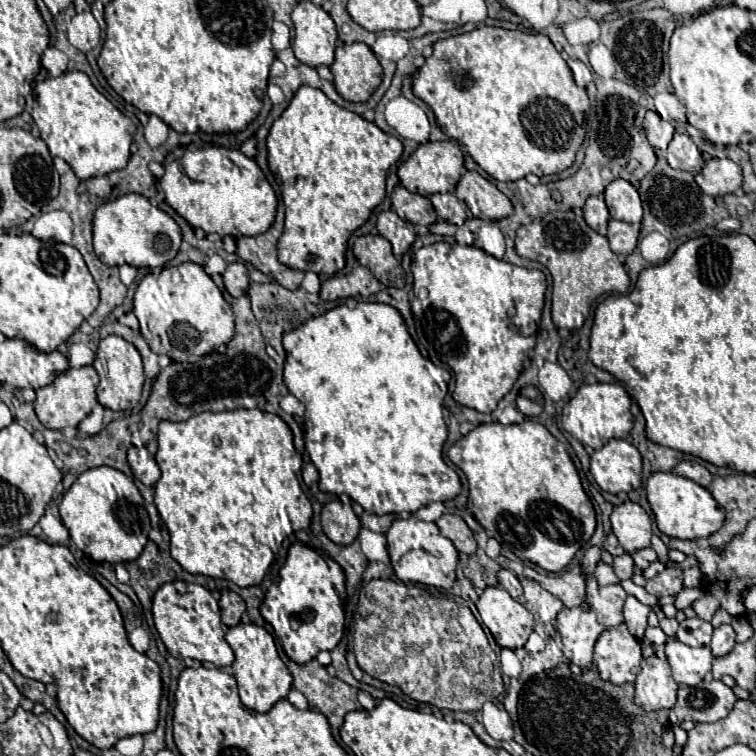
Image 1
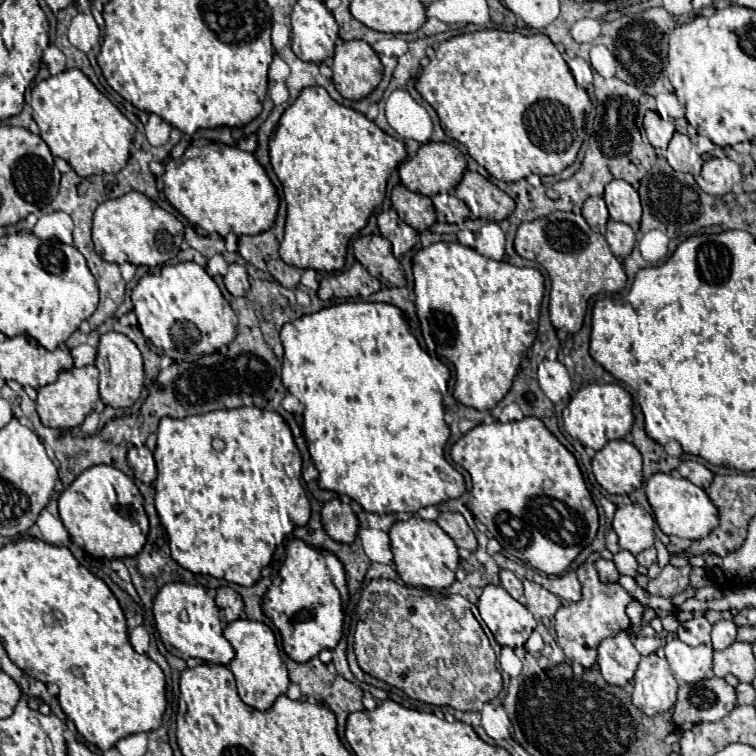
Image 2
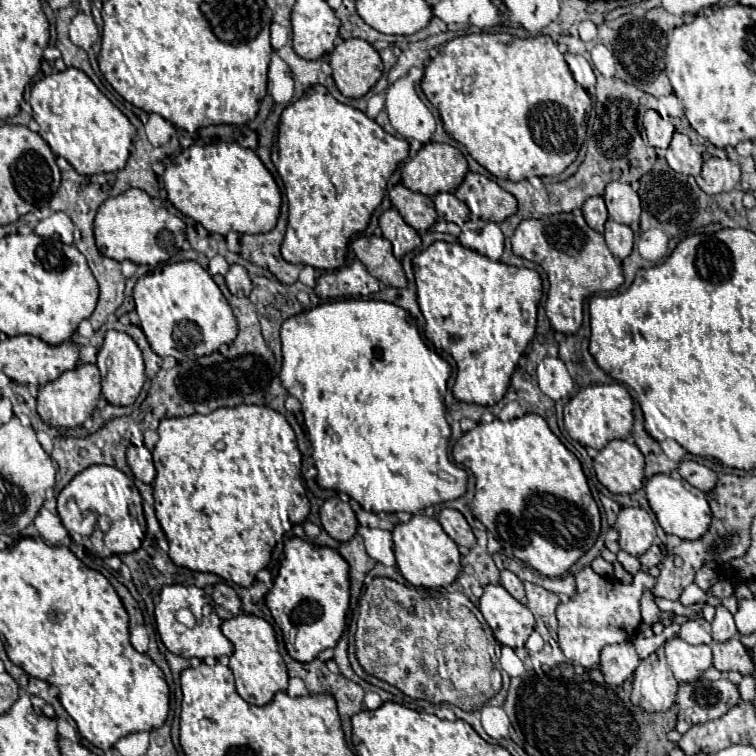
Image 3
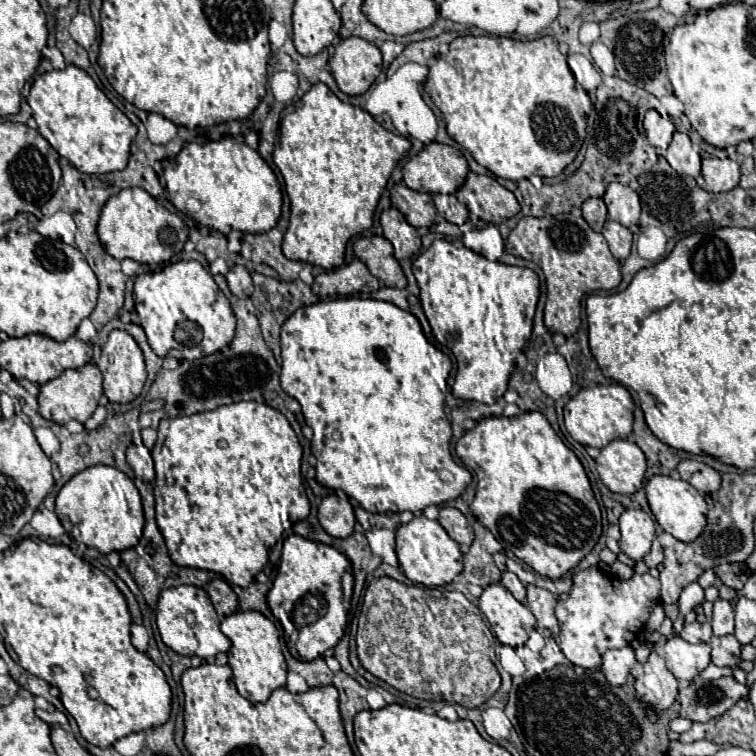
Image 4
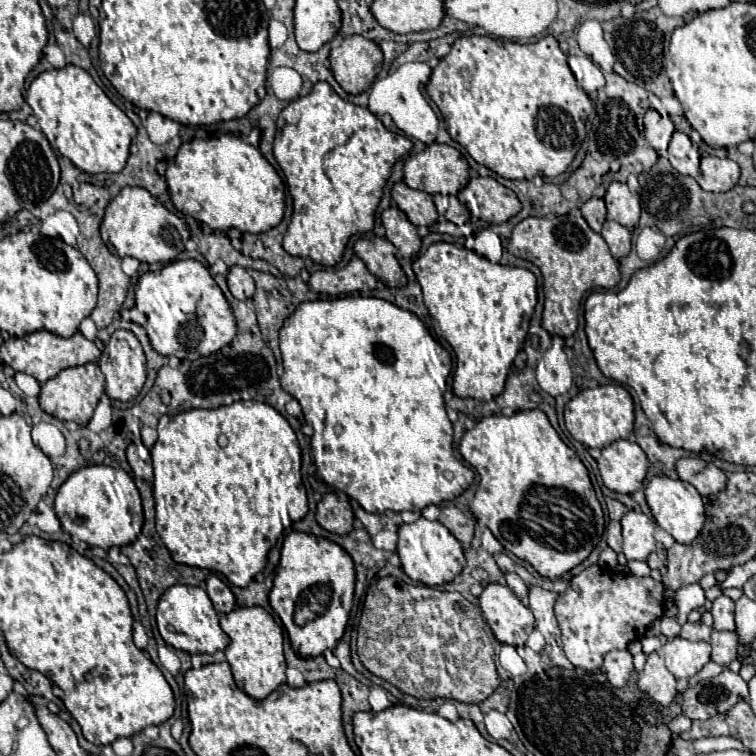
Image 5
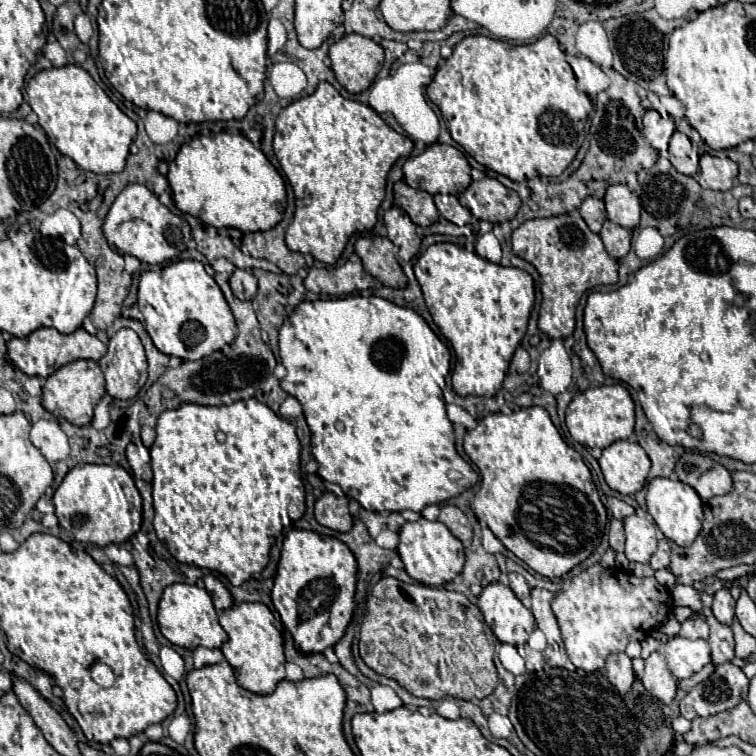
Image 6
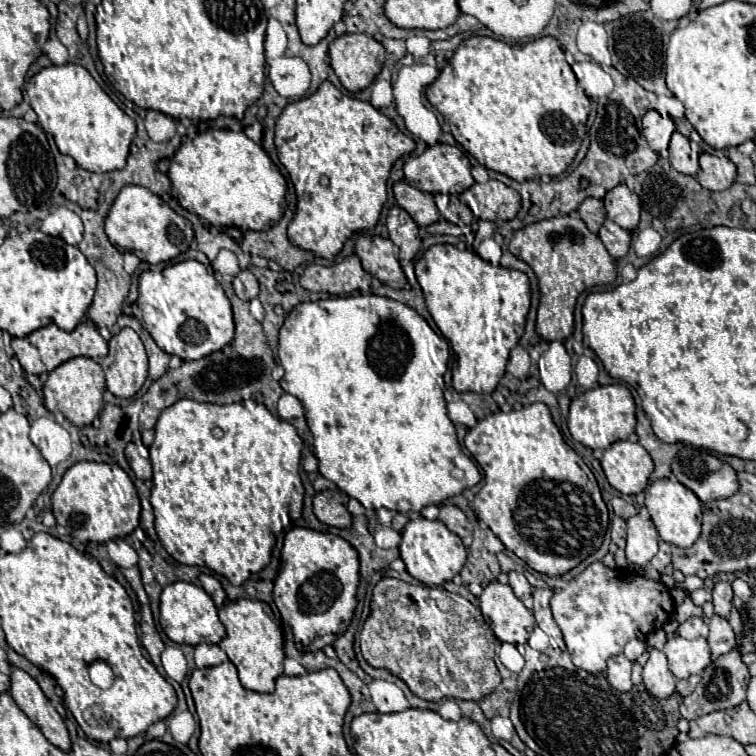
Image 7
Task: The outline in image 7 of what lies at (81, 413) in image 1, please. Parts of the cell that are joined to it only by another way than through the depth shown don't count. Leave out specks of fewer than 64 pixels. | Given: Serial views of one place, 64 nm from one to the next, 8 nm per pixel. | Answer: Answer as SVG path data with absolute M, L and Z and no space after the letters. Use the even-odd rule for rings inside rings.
M78 356L60 364L48 374L48 380L44 384L44 404L52 412L54 408L62 412L64 418L70 420L74 426L88 426L94 422L94 418L100 414L104 406L104 400L102 400L104 390L106 390L106 382L104 382L104 372L100 364L92 358Z

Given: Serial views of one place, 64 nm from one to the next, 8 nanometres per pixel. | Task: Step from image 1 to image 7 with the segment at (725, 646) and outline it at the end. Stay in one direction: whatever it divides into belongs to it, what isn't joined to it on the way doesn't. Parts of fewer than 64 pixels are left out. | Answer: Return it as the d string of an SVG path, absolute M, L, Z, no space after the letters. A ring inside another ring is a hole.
M720 580L714 584L712 588L712 594L714 594L714 610L716 614L720 614L722 618L728 618L730 610L732 610L732 588L728 582Z

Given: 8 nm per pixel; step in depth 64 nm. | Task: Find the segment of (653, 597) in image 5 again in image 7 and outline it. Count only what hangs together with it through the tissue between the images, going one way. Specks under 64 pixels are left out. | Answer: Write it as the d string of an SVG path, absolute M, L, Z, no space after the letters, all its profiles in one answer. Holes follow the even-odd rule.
M602 562L590 564L562 590L554 592L550 608L572 662L590 674L602 672L606 660L622 654L628 640L636 636L646 640L652 630L662 628L674 616L674 600L662 582L648 580L632 570L610 570Z

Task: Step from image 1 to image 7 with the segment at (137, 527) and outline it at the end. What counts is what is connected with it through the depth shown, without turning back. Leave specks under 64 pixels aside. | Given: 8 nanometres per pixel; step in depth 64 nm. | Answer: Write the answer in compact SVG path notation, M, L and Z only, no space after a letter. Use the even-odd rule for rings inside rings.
M78 462L66 470L52 494L52 512L58 526L64 526L80 542L104 544L128 536L140 520L140 500L128 474L118 464Z

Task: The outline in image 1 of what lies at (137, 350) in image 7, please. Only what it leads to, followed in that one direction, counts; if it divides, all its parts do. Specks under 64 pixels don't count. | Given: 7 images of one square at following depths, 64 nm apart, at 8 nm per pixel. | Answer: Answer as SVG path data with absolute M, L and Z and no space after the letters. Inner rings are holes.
M104 336L98 344L96 350L96 360L94 360L94 368L98 370L100 376L100 384L98 384L98 402L104 408L110 410L130 410L138 404L142 387L145 381L144 370L142 370L142 358L136 350L134 344L130 344L128 340L124 340L122 336Z

